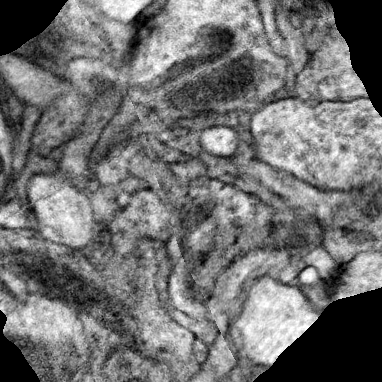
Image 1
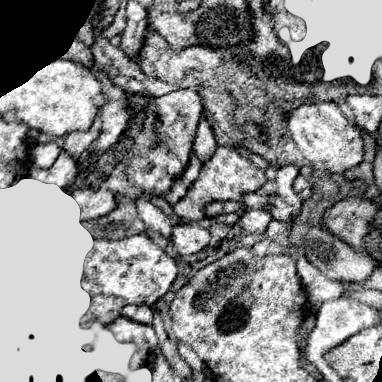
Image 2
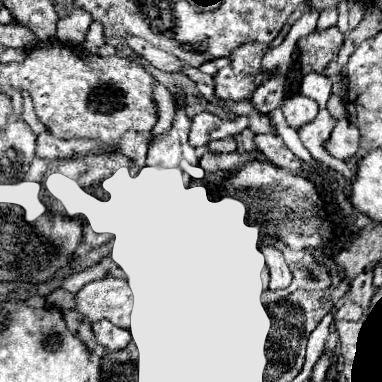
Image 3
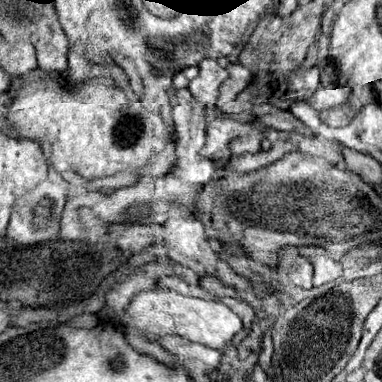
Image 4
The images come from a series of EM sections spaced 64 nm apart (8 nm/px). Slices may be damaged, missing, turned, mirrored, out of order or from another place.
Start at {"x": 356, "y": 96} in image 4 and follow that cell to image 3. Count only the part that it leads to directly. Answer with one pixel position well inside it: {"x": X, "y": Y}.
{"x": 336, "y": 105}

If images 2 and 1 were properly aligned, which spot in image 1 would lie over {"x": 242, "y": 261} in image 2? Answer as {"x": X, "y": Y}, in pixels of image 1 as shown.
{"x": 183, "y": 97}

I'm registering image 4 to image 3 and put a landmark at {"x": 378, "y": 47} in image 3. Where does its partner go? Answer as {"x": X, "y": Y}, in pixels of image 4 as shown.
{"x": 356, "y": 19}

